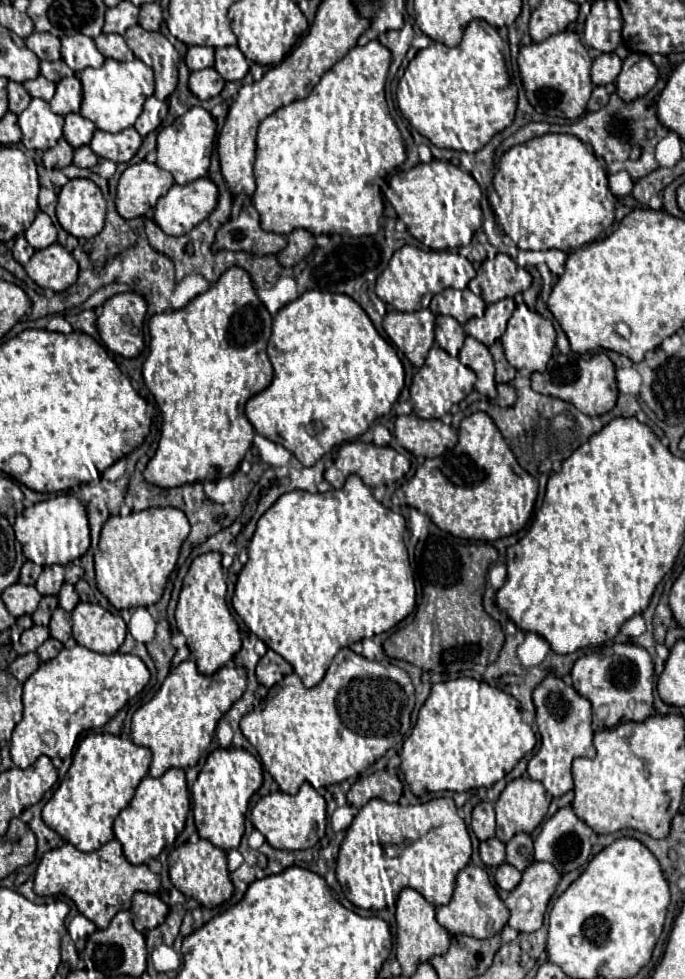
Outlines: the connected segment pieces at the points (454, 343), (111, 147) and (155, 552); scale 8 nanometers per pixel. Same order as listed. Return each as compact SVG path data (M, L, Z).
M437 316L435 340L443 350L447 350L447 354L455 358L465 342L465 330L453 316Z
M125 128L117 134L95 130L89 146L101 158L107 158L113 162L129 162L141 146L141 136L135 128Z
M147 508L129 516L109 516L95 550L97 588L117 608L155 604L173 572L179 548L189 534L189 520L179 508Z

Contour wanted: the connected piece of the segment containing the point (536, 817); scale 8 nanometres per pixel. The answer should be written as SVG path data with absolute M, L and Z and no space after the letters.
M531 778L511 780L495 802L497 838L509 842L517 832L531 834L545 818L549 798L545 786Z

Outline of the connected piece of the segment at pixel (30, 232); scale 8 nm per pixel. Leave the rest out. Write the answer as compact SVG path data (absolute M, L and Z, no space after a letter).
M39 212L33 224L27 228L25 238L35 250L41 250L57 242L57 228L53 226L51 218L45 212Z

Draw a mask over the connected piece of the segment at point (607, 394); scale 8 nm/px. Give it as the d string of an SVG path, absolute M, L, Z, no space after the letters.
M605 352L593 354L591 358L579 358L575 354L571 356L559 354L549 362L545 372L531 374L531 388L539 394L565 400L587 416L599 416L609 412L615 406L619 394L617 380L615 380L615 366Z

